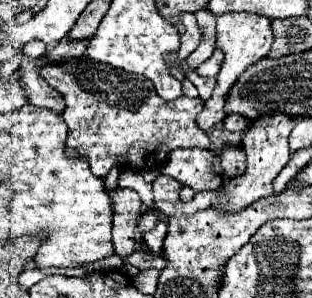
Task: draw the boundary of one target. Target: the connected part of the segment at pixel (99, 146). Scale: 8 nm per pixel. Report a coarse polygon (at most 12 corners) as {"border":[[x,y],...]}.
{"border":[[72,59],[40,75],[66,99],[66,157],[96,177],[208,149],[200,97]]}

